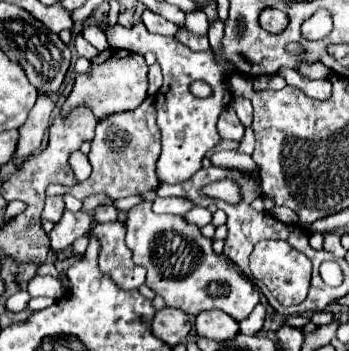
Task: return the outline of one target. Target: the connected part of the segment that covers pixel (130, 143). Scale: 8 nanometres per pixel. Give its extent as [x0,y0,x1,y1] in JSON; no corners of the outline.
[47,97,161,199]

